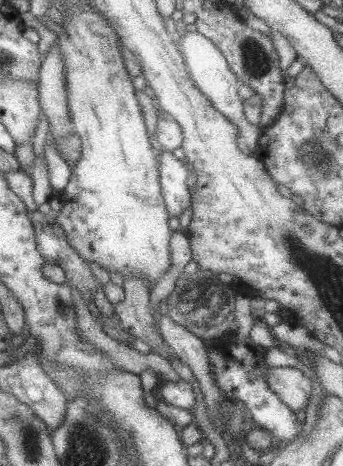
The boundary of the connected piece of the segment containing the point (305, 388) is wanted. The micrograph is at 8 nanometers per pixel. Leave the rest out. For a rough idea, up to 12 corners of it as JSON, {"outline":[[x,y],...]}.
{"outline":[[270,367],[268,386],[306,411],[314,382],[299,368]]}

